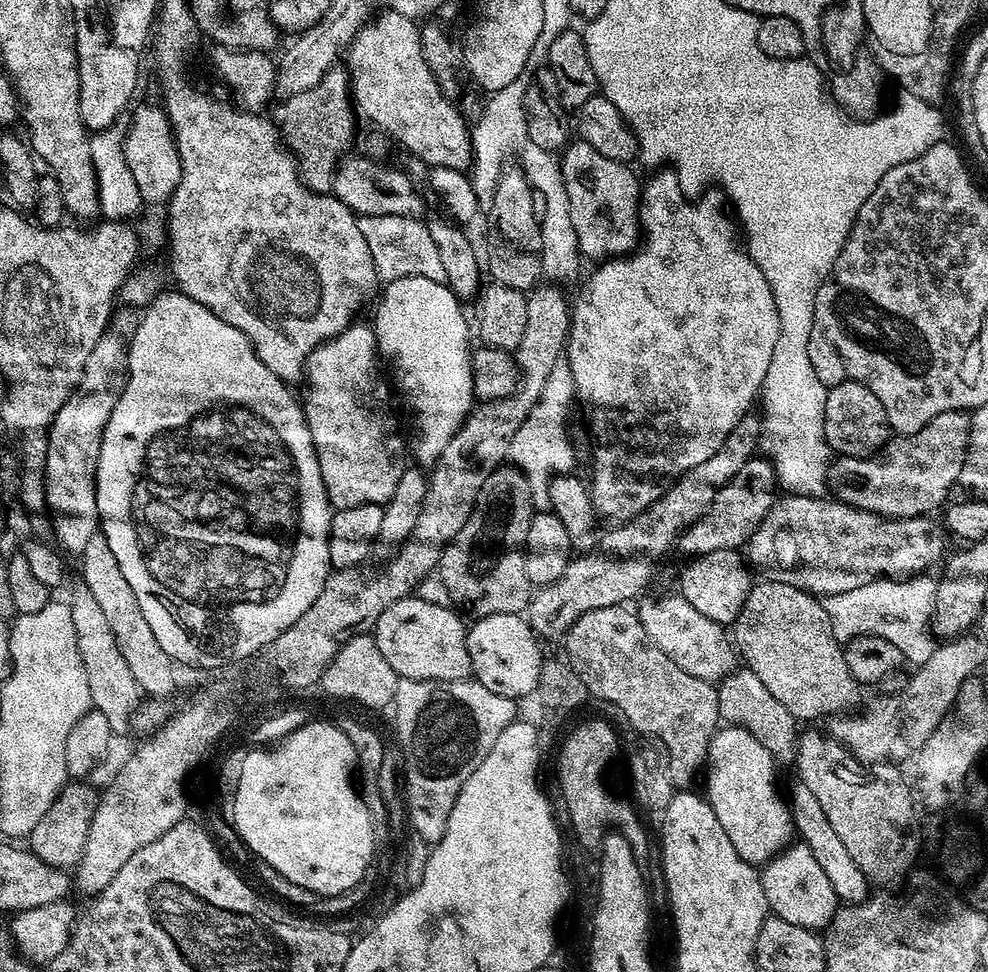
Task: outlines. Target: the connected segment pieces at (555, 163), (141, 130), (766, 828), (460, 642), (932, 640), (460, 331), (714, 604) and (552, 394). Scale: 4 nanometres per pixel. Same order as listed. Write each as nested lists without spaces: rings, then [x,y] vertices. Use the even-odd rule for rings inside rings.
[[[488,98],[484,104],[484,113],[480,121],[474,124],[472,134],[472,163],[470,165],[470,179],[474,194],[481,209],[486,210],[492,205],[496,179],[500,176],[503,162],[507,156],[515,152],[524,155],[522,171],[525,178],[532,183],[533,188],[542,190],[546,194],[546,213],[540,219],[540,233],[542,234],[542,273],[549,281],[572,280],[580,272],[582,257],[578,238],[570,223],[570,198],[566,198],[566,186],[562,178],[559,159],[553,153],[542,150],[538,146],[528,143],[528,131],[524,125],[524,113],[512,104],[495,104],[495,99]]]
[[[159,103],[140,104],[136,109],[132,108],[130,113],[129,130],[125,136],[125,154],[126,163],[138,185],[138,194],[145,205],[167,205],[182,178],[182,162],[178,158],[178,146],[168,115]]]
[[[721,726],[716,729],[712,741],[708,747],[708,759],[706,761],[706,776],[708,772],[708,792],[706,799],[708,805],[714,810],[722,830],[726,830],[726,838],[734,845],[734,850],[747,864],[763,866],[775,856],[779,856],[785,848],[789,847],[794,840],[792,827],[792,809],[789,801],[780,797],[776,789],[777,761],[773,760],[770,750],[750,734],[750,730],[735,726]]]
[[[418,594],[407,596],[405,600],[394,602],[394,606],[386,606],[386,610],[382,610],[374,629],[374,639],[378,650],[382,650],[382,658],[390,662],[397,677],[405,680],[466,680],[472,676],[466,624],[460,621],[459,611],[451,611],[456,610],[426,602]]]
[[[917,574],[911,578],[881,578],[874,582],[866,582],[866,586],[858,586],[858,590],[846,590],[846,594],[834,594],[833,596],[823,597],[822,603],[826,614],[830,614],[830,626],[834,626],[834,634],[841,640],[841,642],[847,642],[853,640],[855,636],[877,636],[878,638],[886,638],[886,642],[894,642],[894,646],[898,646],[898,650],[902,650],[905,661],[912,666],[919,666],[927,662],[932,656],[932,651],[938,646],[937,637],[934,635],[932,626],[930,623],[930,617],[932,610],[936,602],[936,585],[935,579],[931,580],[931,575]]]
[[[421,276],[389,280],[383,288],[374,319],[376,347],[387,367],[392,367],[396,384],[412,411],[416,433],[410,436],[411,459],[413,456],[419,467],[428,470],[438,462],[446,442],[454,438],[474,407],[473,345],[468,344],[465,305],[447,284],[430,282],[430,278]]]
[[[737,549],[715,550],[714,553],[689,559],[687,563],[680,576],[679,595],[684,596],[686,602],[698,610],[698,614],[706,614],[706,618],[714,622],[731,626],[738,618],[746,602],[746,594],[750,594],[754,583],[753,573],[745,557]]]
[[[550,382],[544,387],[526,422],[518,426],[518,432],[514,434],[506,453],[507,459],[526,474],[526,482],[530,482],[532,507],[536,512],[551,509],[550,488],[553,479],[571,473],[576,464],[576,452],[568,437],[568,410],[572,406],[572,400],[574,404],[576,388],[570,382],[556,383]]]

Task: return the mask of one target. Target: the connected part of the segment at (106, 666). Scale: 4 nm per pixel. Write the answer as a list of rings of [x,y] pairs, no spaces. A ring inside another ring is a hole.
[[[77,583],[71,598],[68,598],[71,617],[74,623],[75,640],[83,666],[86,667],[86,678],[89,683],[93,709],[105,715],[112,732],[120,736],[128,728],[131,729],[135,712],[142,700],[140,687],[126,658],[118,648],[117,639],[110,629],[110,622],[102,613],[102,606],[94,599],[89,588],[84,583]]]

